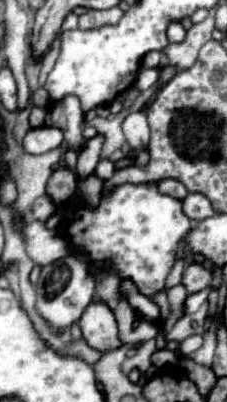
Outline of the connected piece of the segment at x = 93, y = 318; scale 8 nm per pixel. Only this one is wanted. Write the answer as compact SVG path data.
M91 302L83 312L79 324L81 324L83 338L91 348L99 352L109 352L119 348L121 342L117 334L117 322L109 306L101 302Z

